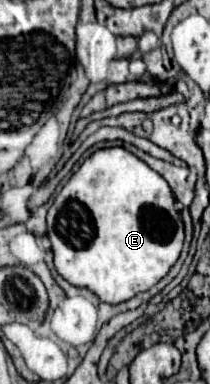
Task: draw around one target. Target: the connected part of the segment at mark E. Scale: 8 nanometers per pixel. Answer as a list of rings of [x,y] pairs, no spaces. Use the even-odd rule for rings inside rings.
[[[123,147],[99,149],[71,175],[47,213],[47,237],[51,241],[57,273],[75,287],[93,291],[101,301],[117,305],[159,283],[181,255],[183,221],[173,207],[175,199],[167,181],[147,163]]]

